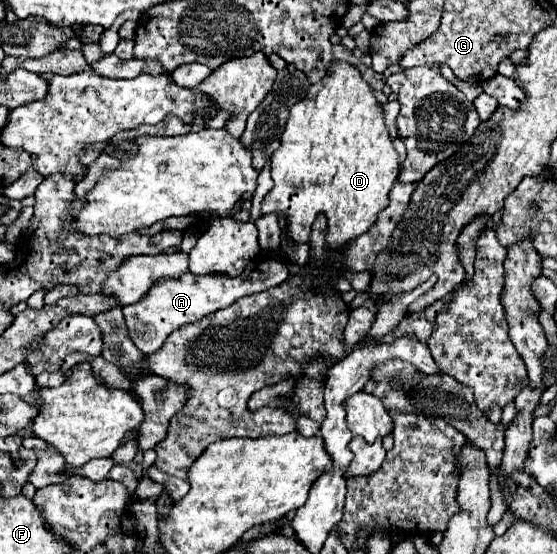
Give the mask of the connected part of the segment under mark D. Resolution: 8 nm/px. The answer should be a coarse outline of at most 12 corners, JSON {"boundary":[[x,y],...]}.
{"boundary":[[333,61],[289,111],[261,211],[335,257],[387,207],[383,107]]}

